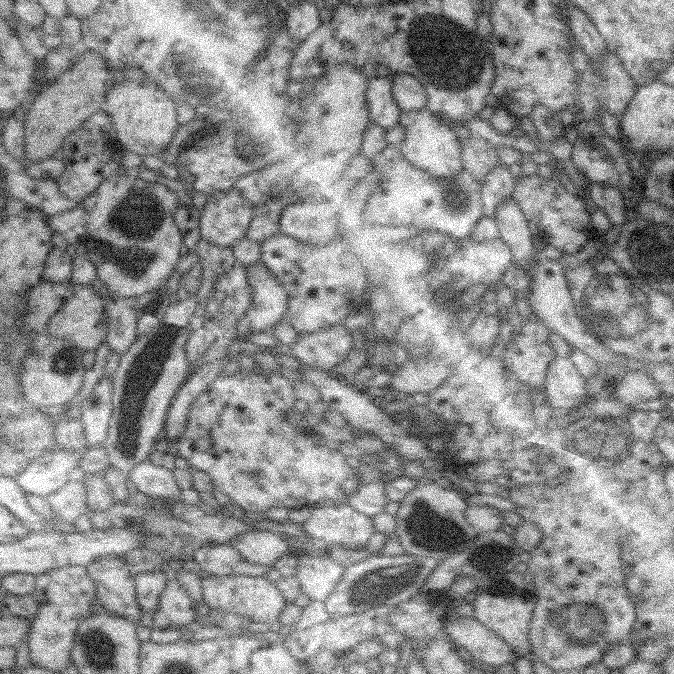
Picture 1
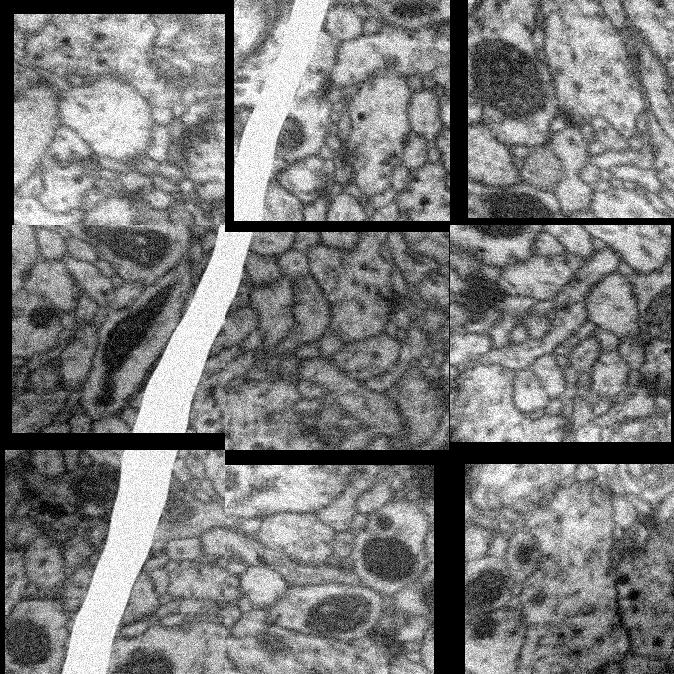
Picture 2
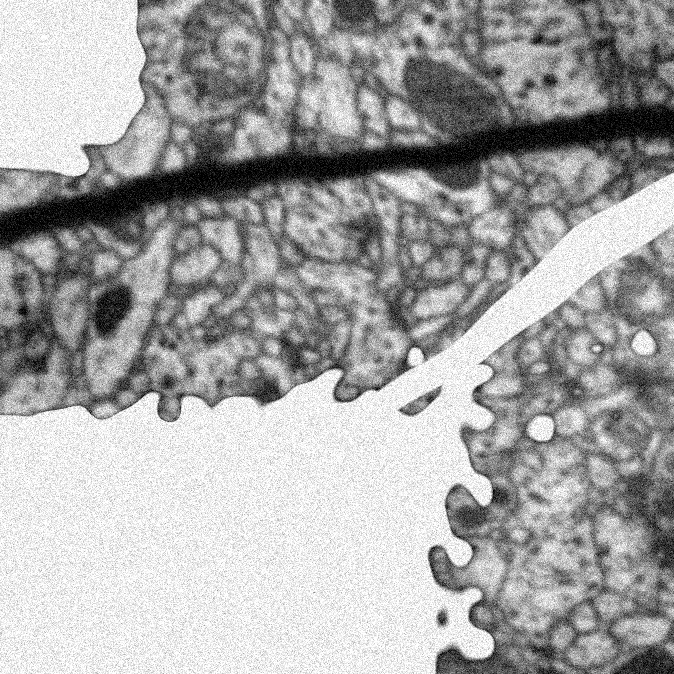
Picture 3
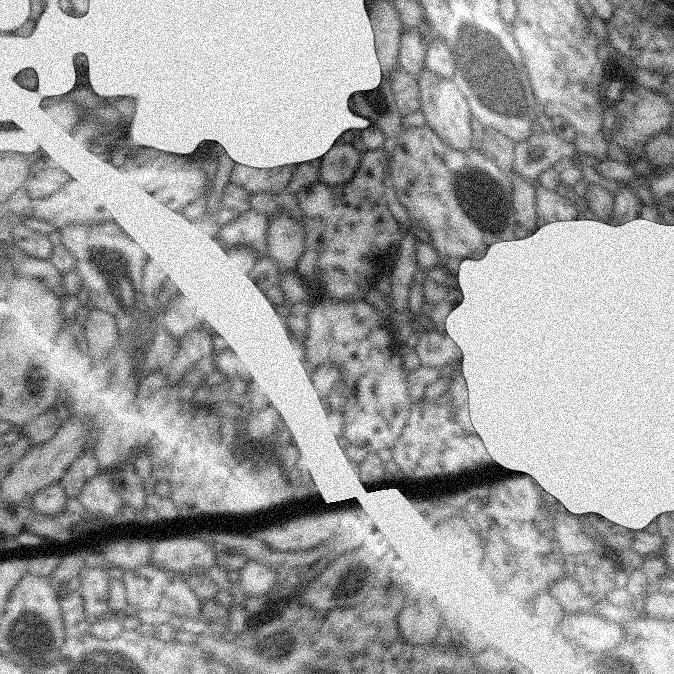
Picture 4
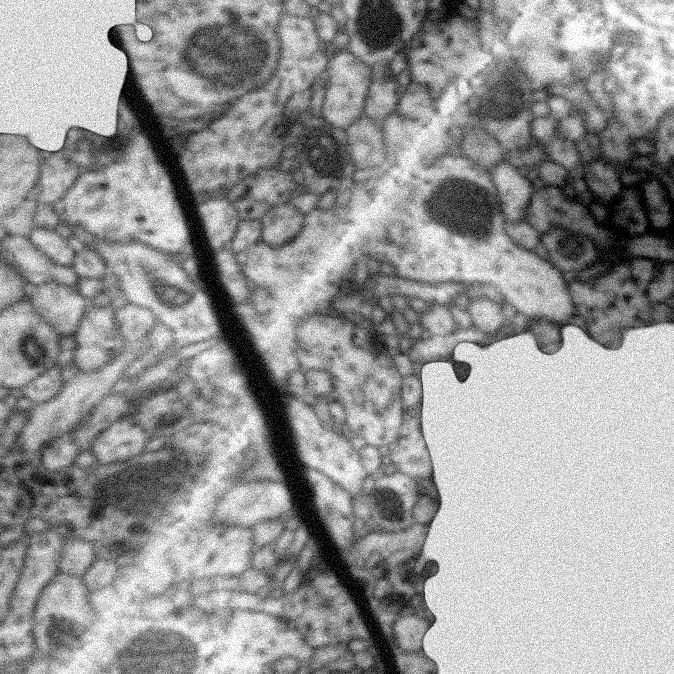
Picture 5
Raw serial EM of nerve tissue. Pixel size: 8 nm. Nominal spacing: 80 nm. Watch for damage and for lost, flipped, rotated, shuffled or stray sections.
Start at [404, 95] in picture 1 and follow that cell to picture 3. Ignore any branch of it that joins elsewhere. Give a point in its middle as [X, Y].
[402, 114]

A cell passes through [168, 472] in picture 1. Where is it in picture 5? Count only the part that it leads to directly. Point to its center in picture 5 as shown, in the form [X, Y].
[119, 442]

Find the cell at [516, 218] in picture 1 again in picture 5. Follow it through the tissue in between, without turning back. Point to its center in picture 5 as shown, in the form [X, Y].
[517, 188]

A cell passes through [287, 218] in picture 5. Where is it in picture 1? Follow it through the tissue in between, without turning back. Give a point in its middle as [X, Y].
[303, 220]

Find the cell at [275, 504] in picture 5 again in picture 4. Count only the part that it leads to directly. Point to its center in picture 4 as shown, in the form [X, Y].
[181, 553]

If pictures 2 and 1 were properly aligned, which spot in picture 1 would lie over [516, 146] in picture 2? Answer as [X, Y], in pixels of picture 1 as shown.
[455, 125]

